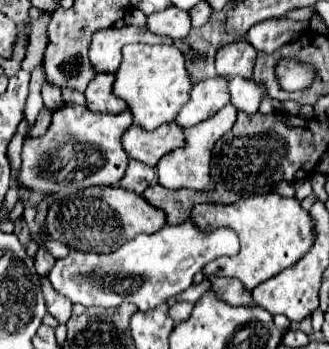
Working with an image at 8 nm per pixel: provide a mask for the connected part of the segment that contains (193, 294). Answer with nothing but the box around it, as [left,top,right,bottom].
[167,279,211,305]

